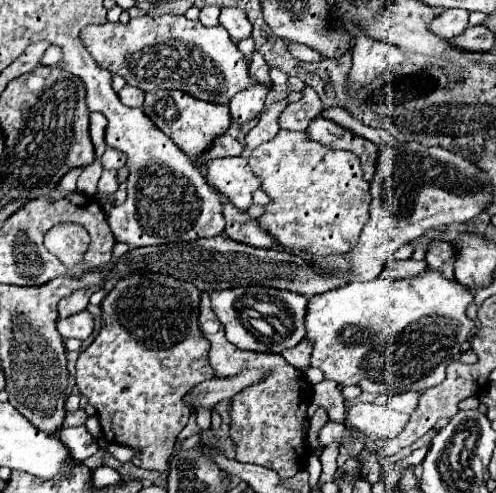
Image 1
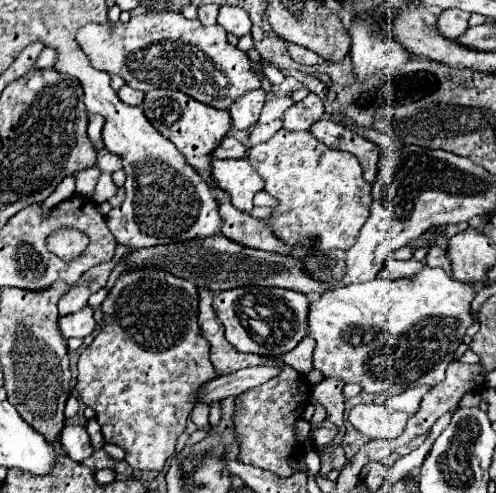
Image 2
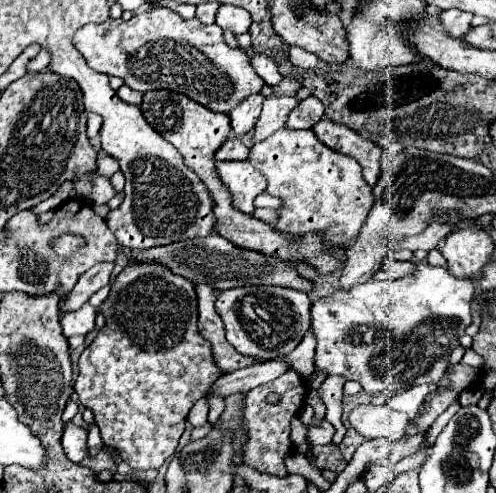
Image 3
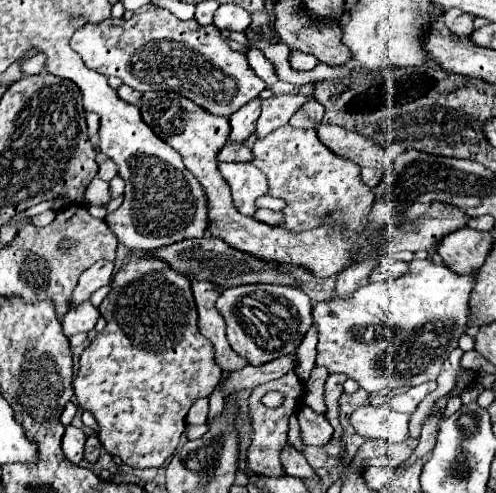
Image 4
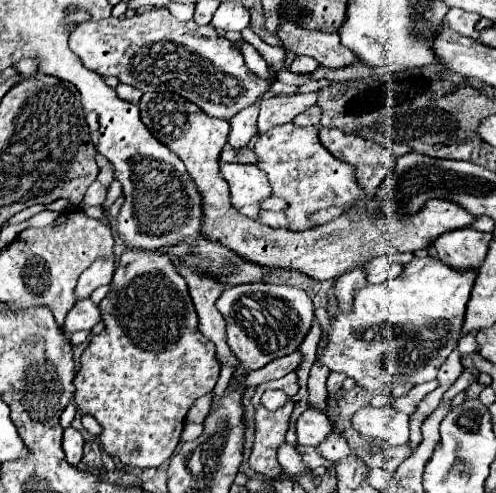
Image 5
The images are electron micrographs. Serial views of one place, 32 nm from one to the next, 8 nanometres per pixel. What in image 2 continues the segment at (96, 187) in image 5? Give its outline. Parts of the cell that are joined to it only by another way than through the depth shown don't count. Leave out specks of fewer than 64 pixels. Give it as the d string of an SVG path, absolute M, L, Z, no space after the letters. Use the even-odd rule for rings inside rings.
M102 174L102 176L98 178L96 192L94 192L92 200L94 200L96 204L102 204L102 202L110 200L110 198L116 194L116 190L118 190L118 186L114 184L114 180L112 180L112 174Z

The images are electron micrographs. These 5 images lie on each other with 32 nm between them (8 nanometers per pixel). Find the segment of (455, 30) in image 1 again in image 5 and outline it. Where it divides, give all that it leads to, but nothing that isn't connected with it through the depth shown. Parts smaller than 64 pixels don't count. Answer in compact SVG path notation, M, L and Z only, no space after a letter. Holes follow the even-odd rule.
M450 8L446 14L446 24L454 30L460 32L464 36L472 36L474 34L474 26L480 20L480 16L472 14L472 12L464 12L460 8Z

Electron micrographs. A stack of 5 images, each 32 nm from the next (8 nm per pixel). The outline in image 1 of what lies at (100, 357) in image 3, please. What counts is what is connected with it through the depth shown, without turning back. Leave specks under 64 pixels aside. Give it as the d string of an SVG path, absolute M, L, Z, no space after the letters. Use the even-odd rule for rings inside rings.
M146 274L146 276L122 278L122 280L116 282L112 292L102 302L102 328L100 328L100 334L96 336L96 340L76 360L76 386L78 386L80 394L84 394L88 398L88 402L98 410L98 418L100 418L100 424L102 424L102 434L106 436L106 440L134 448L138 452L134 456L134 460L132 460L136 466L158 470L164 476L168 473L168 458L174 452L174 442L176 442L180 430L186 426L186 422L188 422L188 418L192 414L192 408L182 402L182 396L190 388L194 388L196 384L204 382L208 378L214 378L214 370L210 368L210 362L208 362L210 344L202 336L202 332L198 328L198 304L200 304L200 290L194 284L190 284L190 282L176 280L176 278L168 276L168 274Z

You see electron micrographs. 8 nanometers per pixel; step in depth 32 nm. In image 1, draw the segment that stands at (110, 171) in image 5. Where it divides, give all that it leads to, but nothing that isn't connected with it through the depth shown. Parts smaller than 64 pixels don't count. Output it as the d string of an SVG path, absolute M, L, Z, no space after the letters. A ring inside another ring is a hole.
M108 146L106 152L104 152L104 156L102 156L102 166L104 166L104 170L110 170L110 168L120 170L124 164L126 164L126 154Z

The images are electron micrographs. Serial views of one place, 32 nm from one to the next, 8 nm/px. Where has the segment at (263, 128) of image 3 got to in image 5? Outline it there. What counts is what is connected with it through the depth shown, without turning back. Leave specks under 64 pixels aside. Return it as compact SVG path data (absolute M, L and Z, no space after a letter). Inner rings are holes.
M294 94L294 96L272 96L260 102L260 116L258 116L258 134L264 134L278 124L290 122L296 114L304 112L308 106L316 104L318 94Z

